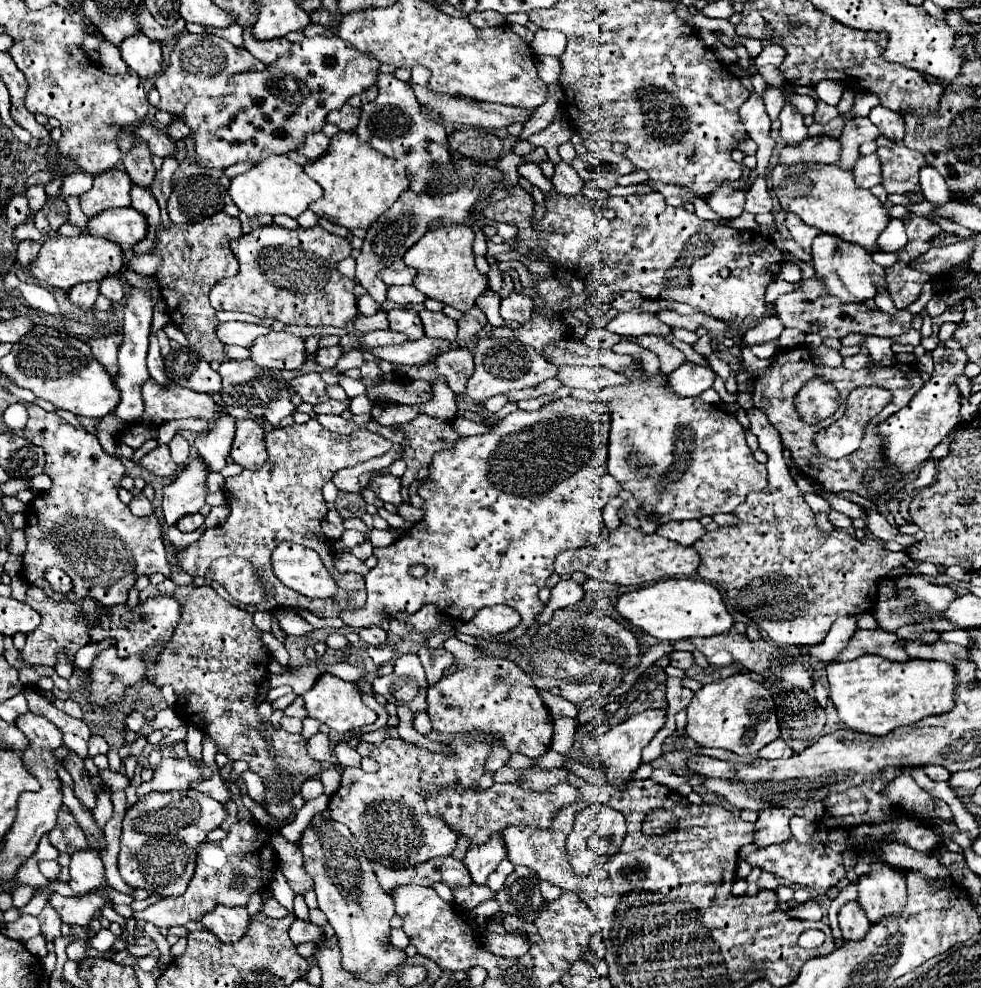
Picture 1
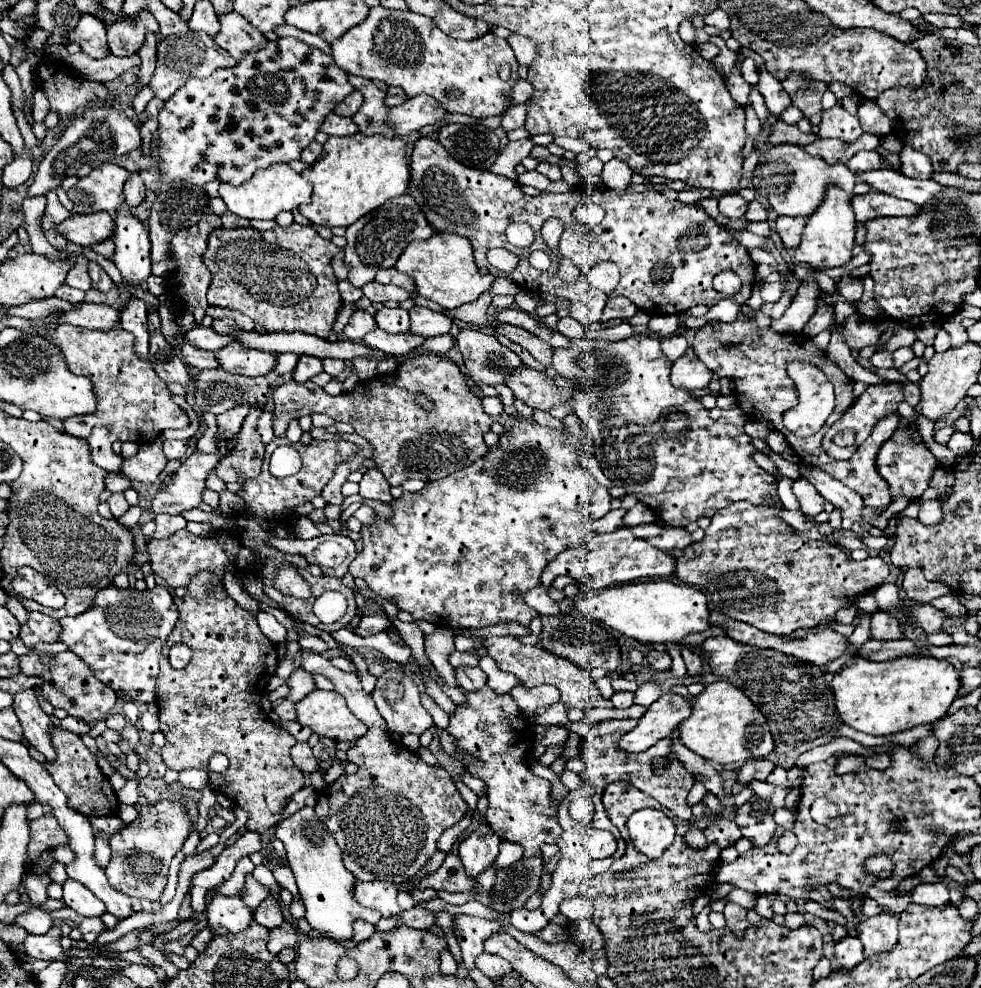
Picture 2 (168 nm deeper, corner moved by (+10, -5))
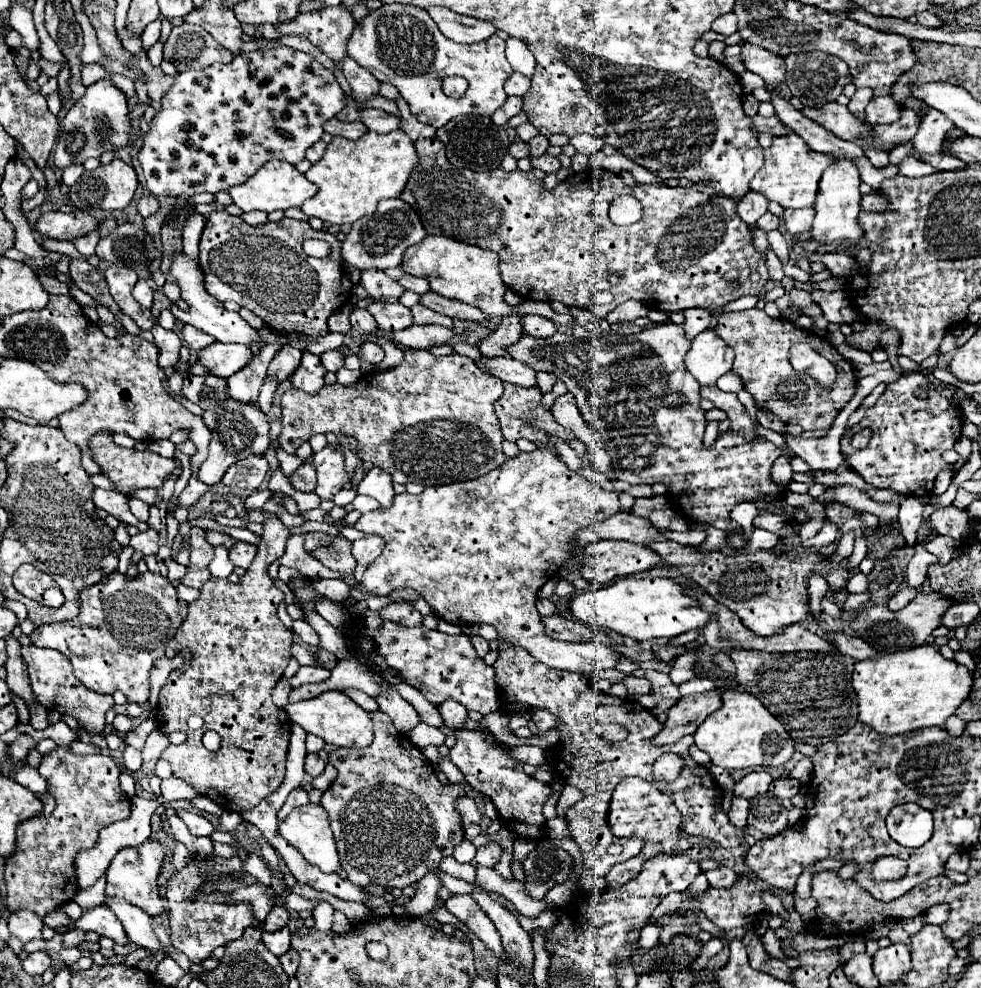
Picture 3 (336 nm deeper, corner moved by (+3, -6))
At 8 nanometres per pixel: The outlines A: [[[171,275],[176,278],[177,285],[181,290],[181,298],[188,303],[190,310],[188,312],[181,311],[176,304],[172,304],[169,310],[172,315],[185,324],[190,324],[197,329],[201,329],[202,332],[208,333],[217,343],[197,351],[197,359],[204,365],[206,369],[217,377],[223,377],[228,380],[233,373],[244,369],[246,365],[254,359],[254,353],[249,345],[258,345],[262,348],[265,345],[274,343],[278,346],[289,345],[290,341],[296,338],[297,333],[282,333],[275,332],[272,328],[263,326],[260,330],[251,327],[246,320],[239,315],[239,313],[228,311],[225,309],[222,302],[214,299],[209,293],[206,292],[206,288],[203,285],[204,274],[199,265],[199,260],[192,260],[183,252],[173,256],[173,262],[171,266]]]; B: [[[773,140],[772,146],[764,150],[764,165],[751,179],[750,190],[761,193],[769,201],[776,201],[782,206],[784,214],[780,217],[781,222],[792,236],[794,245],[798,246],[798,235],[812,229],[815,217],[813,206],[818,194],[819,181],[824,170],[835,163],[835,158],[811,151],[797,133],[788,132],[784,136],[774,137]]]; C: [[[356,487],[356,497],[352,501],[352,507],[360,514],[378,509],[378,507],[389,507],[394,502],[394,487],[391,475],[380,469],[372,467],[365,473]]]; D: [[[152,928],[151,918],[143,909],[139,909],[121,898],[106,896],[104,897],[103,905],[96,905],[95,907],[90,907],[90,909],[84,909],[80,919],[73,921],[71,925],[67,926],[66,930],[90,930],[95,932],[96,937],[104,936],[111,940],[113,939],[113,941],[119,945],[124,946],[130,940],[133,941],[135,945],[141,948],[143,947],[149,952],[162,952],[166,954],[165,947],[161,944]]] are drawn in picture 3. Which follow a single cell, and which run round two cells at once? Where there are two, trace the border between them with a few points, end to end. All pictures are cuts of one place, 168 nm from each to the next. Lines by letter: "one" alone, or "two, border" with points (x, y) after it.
A: two, border (217, 342), (237, 342), (248, 345)
B: two, border (812, 207), (789, 207), (784, 209)
C: two, border (357, 495), (361, 494), (372, 497), (381, 505)
D: two, border (103, 904), (119, 920), (128, 940)

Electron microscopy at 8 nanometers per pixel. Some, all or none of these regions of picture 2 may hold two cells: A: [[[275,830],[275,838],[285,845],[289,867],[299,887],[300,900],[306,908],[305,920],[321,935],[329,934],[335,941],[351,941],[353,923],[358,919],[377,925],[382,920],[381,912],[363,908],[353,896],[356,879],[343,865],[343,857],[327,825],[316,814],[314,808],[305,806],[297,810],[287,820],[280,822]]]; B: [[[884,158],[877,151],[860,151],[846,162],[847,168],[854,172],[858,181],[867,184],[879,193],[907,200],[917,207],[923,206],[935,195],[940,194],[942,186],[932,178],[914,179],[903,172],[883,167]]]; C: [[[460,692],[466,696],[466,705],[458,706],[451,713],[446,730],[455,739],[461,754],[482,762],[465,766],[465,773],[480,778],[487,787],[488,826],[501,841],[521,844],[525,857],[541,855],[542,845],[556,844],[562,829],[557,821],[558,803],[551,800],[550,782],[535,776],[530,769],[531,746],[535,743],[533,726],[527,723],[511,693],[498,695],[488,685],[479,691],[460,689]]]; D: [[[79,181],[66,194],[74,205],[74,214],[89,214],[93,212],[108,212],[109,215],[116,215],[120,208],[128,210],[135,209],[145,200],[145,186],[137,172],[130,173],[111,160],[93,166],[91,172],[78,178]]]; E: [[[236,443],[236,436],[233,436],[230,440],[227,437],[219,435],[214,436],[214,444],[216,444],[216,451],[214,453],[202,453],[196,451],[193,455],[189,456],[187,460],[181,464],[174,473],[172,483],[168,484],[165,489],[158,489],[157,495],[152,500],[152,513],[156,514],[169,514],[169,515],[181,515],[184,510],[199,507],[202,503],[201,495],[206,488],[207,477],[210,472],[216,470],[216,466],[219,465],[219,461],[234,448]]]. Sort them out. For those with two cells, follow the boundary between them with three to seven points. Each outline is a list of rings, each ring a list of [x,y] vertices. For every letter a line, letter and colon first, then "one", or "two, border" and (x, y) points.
A: one
B: two, border (882, 167), (868, 170), (854, 172)
C: one
D: two, border (130, 173), (123, 187), (124, 205)
E: one

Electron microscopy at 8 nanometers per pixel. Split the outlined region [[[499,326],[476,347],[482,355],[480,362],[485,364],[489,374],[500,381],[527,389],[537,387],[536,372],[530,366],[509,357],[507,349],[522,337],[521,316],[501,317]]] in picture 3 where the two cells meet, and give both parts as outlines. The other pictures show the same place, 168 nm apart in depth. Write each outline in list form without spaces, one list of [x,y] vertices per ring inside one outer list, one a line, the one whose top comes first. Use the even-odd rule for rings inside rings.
[[[509,315],[501,318],[499,326],[482,341],[476,343],[481,358],[508,356],[507,349],[522,337],[521,316]]]
[[[509,355],[491,359],[481,358],[480,362],[485,364],[489,374],[503,381],[503,384],[511,383],[527,389],[537,387],[537,371],[520,361],[512,359]]]

